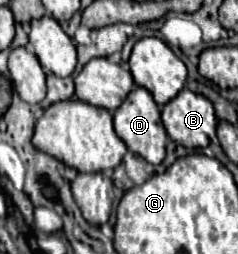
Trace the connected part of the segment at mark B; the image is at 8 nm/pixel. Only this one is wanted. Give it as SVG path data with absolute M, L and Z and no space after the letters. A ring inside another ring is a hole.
M182 88L162 108L168 136L186 148L206 148L216 140L216 114L208 98Z

